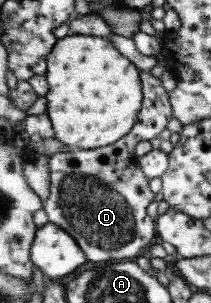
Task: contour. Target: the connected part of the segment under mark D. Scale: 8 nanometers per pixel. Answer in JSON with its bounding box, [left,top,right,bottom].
[44,71,173,261]

